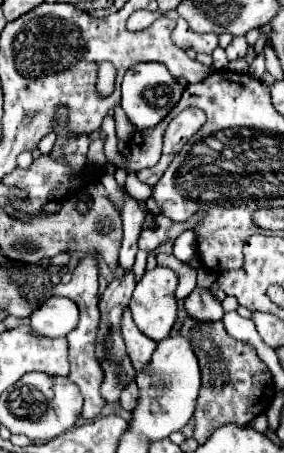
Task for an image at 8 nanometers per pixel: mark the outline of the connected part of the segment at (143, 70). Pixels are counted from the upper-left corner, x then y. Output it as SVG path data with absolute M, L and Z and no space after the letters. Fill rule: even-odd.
M142 62L142 64L136 64L134 68L130 68L124 74L124 80L122 80L122 102L120 104L122 104L128 120L134 126L138 126L138 128L152 128L152 126L156 126L170 112L170 108L180 100L182 92L184 92L184 86L176 78L170 76L170 72L168 72L168 68L164 64L158 64L158 62ZM160 84L164 84L164 98L162 98L162 104L156 106L156 104L152 104L146 98L146 92L150 88L160 86Z

